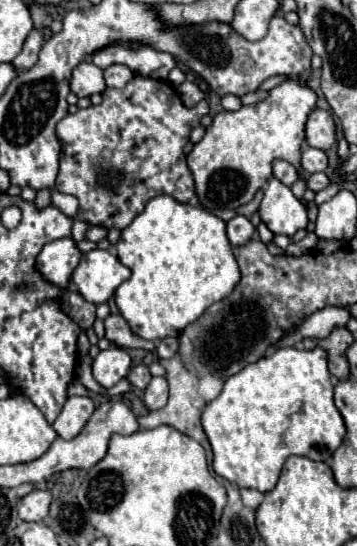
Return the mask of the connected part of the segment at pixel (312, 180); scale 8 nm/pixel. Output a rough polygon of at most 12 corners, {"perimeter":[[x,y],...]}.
{"perimeter":[[313,173],[307,179],[307,187],[315,193],[329,185],[325,173]]}

